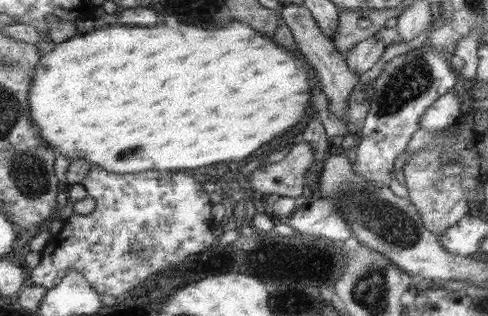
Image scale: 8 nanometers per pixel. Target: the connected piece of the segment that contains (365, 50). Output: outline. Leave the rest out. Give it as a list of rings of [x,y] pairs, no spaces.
[[[374,35],[353,46],[345,53],[345,59],[350,68],[361,77],[380,62],[384,52],[386,44]]]

